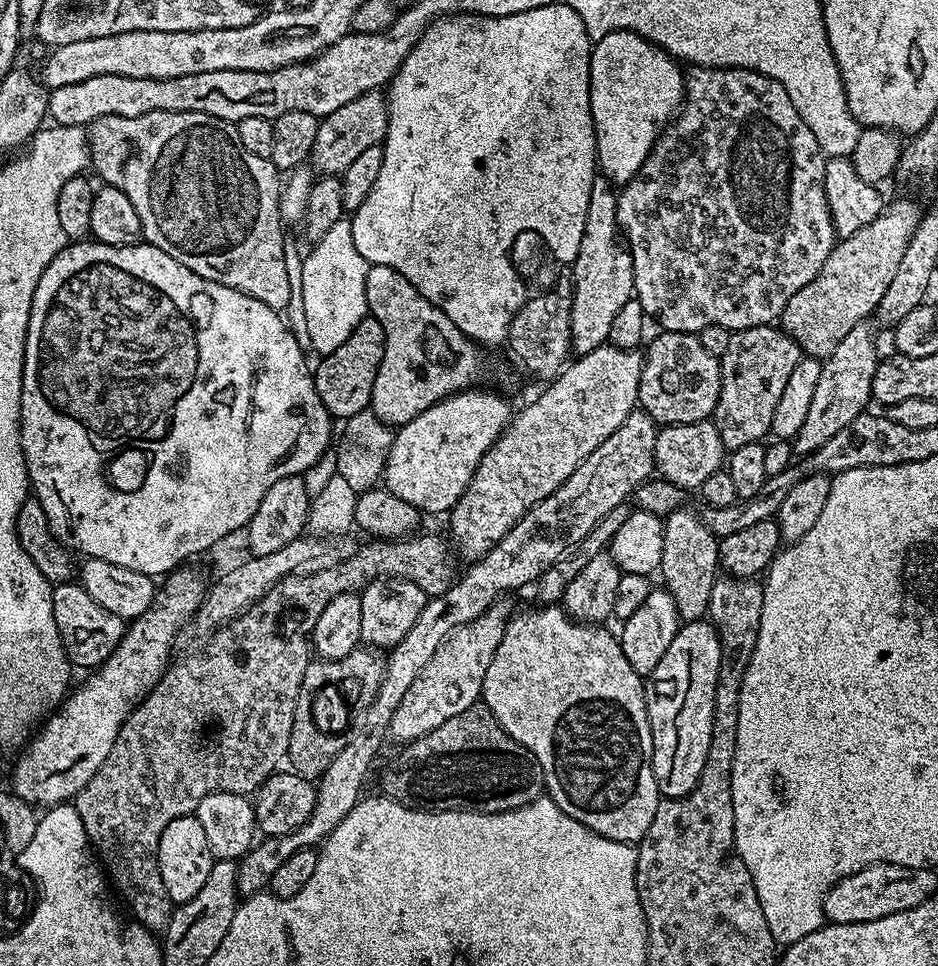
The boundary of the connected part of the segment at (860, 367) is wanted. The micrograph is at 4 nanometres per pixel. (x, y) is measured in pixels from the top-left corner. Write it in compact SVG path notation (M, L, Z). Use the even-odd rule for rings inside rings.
M865 322L854 326L838 347L834 354L830 354L820 366L818 383L814 390L810 410L802 421L802 430L794 437L794 452L803 458L818 450L822 442L830 442L838 430L843 430L854 418L858 418L869 407L872 400L872 386L878 363L876 356L876 332L871 323Z

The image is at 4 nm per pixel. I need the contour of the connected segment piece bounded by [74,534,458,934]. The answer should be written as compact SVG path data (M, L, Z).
M416 534L411 538L391 542L364 542L368 544L362 545L349 560L344 560L341 564L334 565L333 568L317 567L315 570L308 570L303 574L293 574L285 580L279 580L262 599L257 600L256 604L250 606L248 611L243 612L237 620L232 620L223 628L218 628L211 633L205 639L208 641L205 642L204 648L190 653L189 656L182 657L180 661L177 659L161 676L160 681L148 691L147 696L133 708L132 713L126 718L126 722L120 727L120 733L113 748L110 749L110 754L106 754L106 762L102 762L102 766L98 766L94 778L90 778L90 782L86 782L86 786L82 786L82 790L74 797L74 805L78 810L78 818L82 818L82 826L88 835L88 843L92 845L95 855L106 869L107 875L111 879L112 876L116 879L117 890L124 895L129 910L136 915L133 916L135 923L142 925L143 928L148 928L153 934L160 934L168 927L174 911L172 899L170 894L166 894L166 886L162 883L162 874L158 870L158 842L162 838L162 830L166 830L166 826L170 826L170 822L174 822L174 818L193 815L198 802L202 802L202 798L206 798L206 794L214 794L215 792L255 793L261 782L285 763L290 746L290 734L294 726L294 706L298 702L302 678L310 663L310 637L314 630L314 622L318 622L318 614L322 614L322 610L326 610L326 602L338 598L338 594L343 592L359 593L368 584L379 580L381 576L402 578L406 582L414 582L414 586L418 586L418 590L422 590L430 598L442 595L457 579L458 571L456 572L455 566L452 565L454 552L449 541L445 537L443 540L440 536L420 535Z

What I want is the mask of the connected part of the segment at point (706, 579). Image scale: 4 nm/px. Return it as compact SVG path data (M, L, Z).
M687 507L679 508L664 517L664 537L662 538L662 562L660 563L659 579L662 578L663 587L674 598L676 609L681 621L703 620L708 614L710 590L714 590L714 582L718 579L718 565L720 562L720 541L712 531L705 526L703 519Z

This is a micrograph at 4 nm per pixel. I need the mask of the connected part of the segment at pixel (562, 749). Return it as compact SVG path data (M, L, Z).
M535 606L529 612L517 611L509 619L502 642L498 642L498 650L494 650L494 658L490 658L490 670L486 670L482 703L488 707L498 718L500 728L514 738L526 750L530 750L536 761L544 771L544 786L547 795L570 818L582 822L590 830L602 834L602 838L610 838L614 842L622 842L633 846L639 845L644 839L646 830L650 830L650 822L654 822L654 814L661 802L661 794L658 790L658 782L654 782L654 770L652 769L652 731L648 721L648 711L644 701L645 681L630 666L626 654L622 654L622 646L615 635L612 636L600 624L581 624L579 620L571 619L563 607L560 606Z

